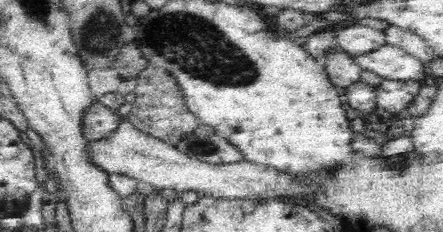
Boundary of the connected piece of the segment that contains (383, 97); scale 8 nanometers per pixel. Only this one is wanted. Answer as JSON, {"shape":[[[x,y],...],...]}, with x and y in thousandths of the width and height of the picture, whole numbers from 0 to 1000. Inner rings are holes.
{"shape":[[[860,341],[853,366],[844,371],[851,457],[892,491],[905,491],[946,388],[950,358],[937,349],[894,349],[892,341]]]}

